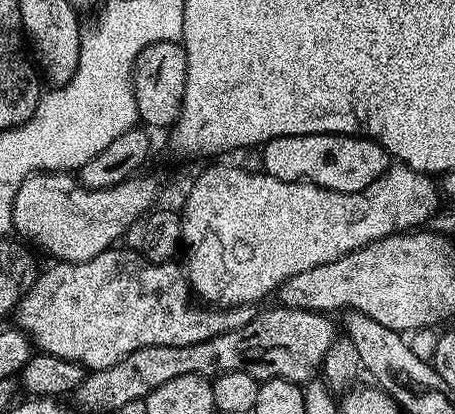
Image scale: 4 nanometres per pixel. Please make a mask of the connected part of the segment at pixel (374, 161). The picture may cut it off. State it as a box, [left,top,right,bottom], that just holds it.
[260,135,391,195]

